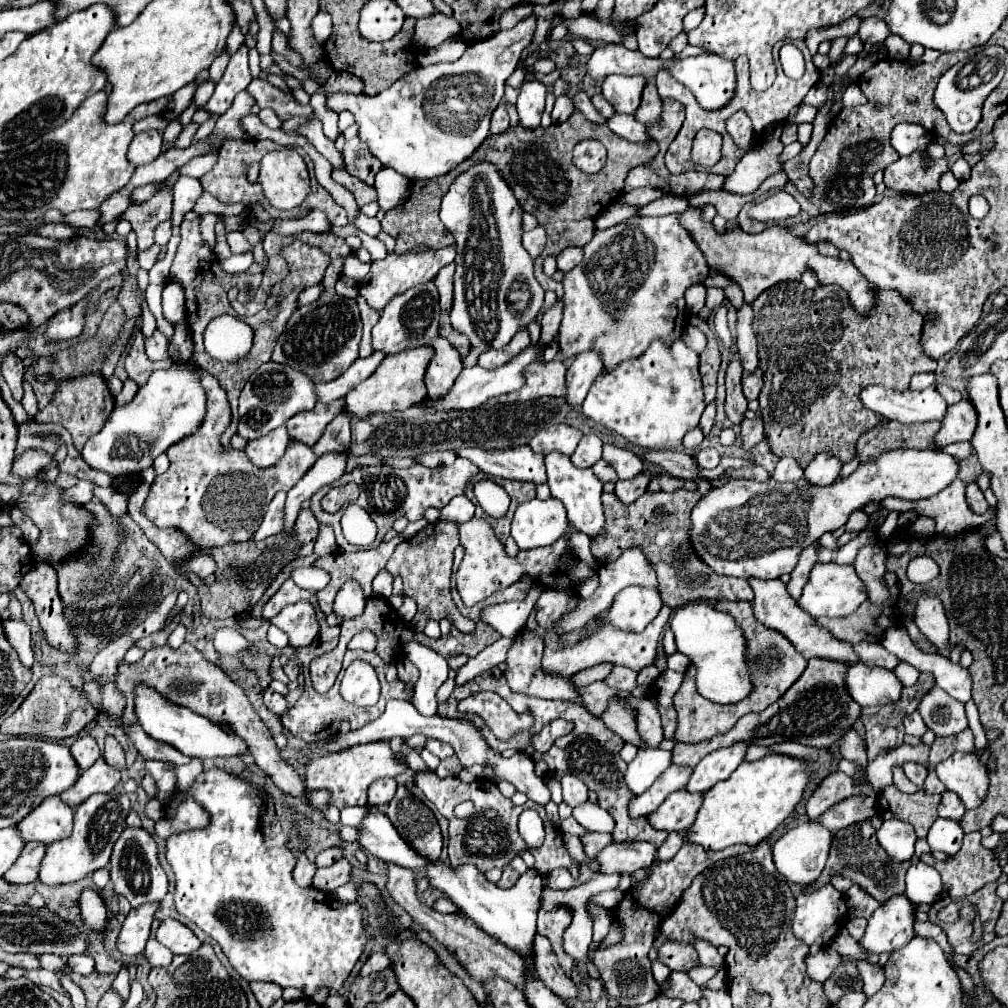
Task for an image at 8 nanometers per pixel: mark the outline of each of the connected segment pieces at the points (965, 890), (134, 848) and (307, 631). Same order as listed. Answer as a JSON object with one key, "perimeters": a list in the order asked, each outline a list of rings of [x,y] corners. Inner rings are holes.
{"perimeters":[[[[980,833],[964,835],[962,847],[954,857],[946,859],[946,861],[938,861],[934,857],[928,857],[922,863],[934,867],[942,875],[942,895],[944,897],[952,897],[952,899],[962,899],[962,897],[974,893],[974,891],[978,891],[982,885],[986,885],[990,881],[996,881],[1000,877],[1000,873],[1002,873],[998,857],[996,857],[996,851],[994,849],[986,849],[982,845]]],[[[126,827],[114,843],[110,857],[110,881],[114,891],[138,907],[148,901],[162,901],[168,891],[168,877],[158,861],[158,845],[144,827]]],[[[300,601],[296,605],[284,607],[276,619],[272,619],[274,625],[278,625],[290,639],[292,647],[304,647],[310,645],[318,633],[318,621],[316,611],[310,603]]]]}

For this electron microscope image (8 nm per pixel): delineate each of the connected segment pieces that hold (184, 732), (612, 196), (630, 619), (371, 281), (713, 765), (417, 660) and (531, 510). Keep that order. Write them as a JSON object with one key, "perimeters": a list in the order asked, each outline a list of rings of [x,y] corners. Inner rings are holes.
{"perimeters":[[[[148,685],[134,687],[134,707],[140,727],[152,737],[162,743],[174,745],[180,753],[200,757],[200,759],[214,759],[214,757],[236,757],[248,751],[248,745],[244,739],[240,739],[236,733],[224,733],[218,723],[212,723],[210,719],[190,711],[188,707],[172,705],[164,695],[158,691],[152,691]]],[[[574,111],[568,121],[550,125],[550,127],[536,127],[528,131],[526,127],[508,127],[504,133],[490,135],[484,139],[484,143],[478,147],[476,155],[472,155],[472,163],[478,159],[488,159],[498,165],[502,177],[512,187],[516,199],[520,201],[520,207],[528,213],[532,213],[538,223],[548,233],[548,243],[542,255],[534,261],[534,273],[538,283],[548,291],[560,291],[558,283],[552,277],[546,277],[542,273],[542,261],[548,255],[558,255],[562,249],[570,245],[586,245],[594,237],[594,219],[600,215],[600,209],[608,207],[612,201],[616,201],[622,195],[626,173],[642,165],[644,161],[654,159],[658,153],[658,143],[654,139],[648,141],[648,145],[628,143],[626,139],[620,139],[616,133],[612,133],[606,125],[598,125],[588,121],[580,111]],[[582,139],[596,139],[600,141],[606,151],[606,167],[598,171],[596,175],[588,175],[580,171],[572,163],[572,149]]],[[[632,585],[616,595],[614,605],[604,613],[604,619],[624,631],[640,633],[658,615],[660,607],[662,599],[658,591]]],[[[448,245],[448,247],[442,247],[442,249],[426,249],[426,251],[406,251],[402,255],[396,255],[396,253],[388,253],[386,259],[380,259],[380,261],[374,261],[372,263],[372,269],[370,273],[360,281],[358,285],[358,291],[360,295],[368,301],[370,307],[374,309],[384,309],[384,305],[398,293],[404,293],[406,289],[418,285],[418,283],[426,283],[430,279],[436,277],[436,273],[452,263],[456,256],[455,246]]],[[[734,743],[732,747],[712,751],[694,767],[694,773],[686,789],[694,793],[702,793],[702,791],[708,791],[712,785],[716,785],[718,781],[728,779],[730,773],[742,763],[746,749],[748,749],[748,743]]],[[[410,641],[406,645],[406,659],[410,659],[420,671],[412,703],[422,711],[422,715],[434,715],[438,707],[436,691],[446,681],[450,667],[446,659],[442,659],[436,651],[416,641]]],[[[532,499],[522,503],[512,519],[512,537],[520,549],[552,545],[568,525],[566,509],[556,499]]]]}

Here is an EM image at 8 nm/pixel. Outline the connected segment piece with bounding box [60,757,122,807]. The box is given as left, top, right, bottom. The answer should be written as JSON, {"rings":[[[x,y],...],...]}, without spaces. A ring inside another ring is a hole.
{"rings":[[[100,757],[92,767],[88,767],[88,771],[82,771],[80,779],[68,791],[64,791],[60,797],[70,807],[78,807],[82,801],[86,801],[94,793],[110,793],[118,785],[120,779],[122,779],[122,771],[110,767]]]}

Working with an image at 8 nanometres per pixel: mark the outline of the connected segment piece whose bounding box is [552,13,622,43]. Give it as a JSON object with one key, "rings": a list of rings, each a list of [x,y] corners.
{"rings":[[[562,13],[552,17],[552,25],[564,25],[568,29],[568,39],[604,39],[610,43],[620,43],[620,31],[616,31],[608,21],[598,21],[592,17],[578,17],[578,19],[566,19]]]}

